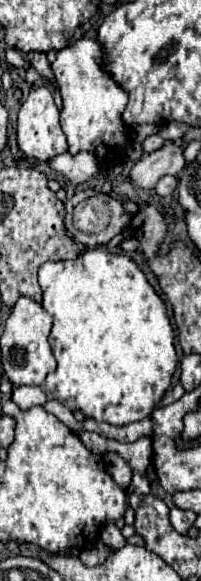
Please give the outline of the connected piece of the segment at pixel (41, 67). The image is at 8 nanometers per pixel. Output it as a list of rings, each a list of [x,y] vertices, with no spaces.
[[[30,52],[27,55],[31,66],[34,67],[40,75],[52,82],[54,80],[54,75],[46,54],[41,52]]]

